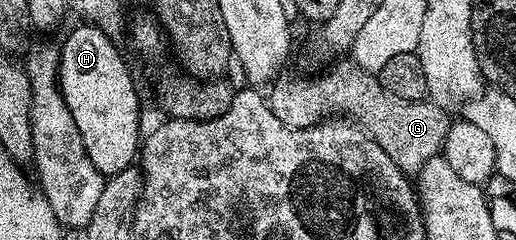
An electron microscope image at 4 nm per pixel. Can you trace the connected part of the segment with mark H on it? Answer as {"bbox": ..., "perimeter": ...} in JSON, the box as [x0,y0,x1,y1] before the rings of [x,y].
{"bbox":[58,22,140,178],"perimeter":[[[89,22],[79,23],[79,28],[74,28],[66,36],[66,41],[60,44],[60,55],[58,58],[58,87],[62,90],[62,97],[68,106],[68,110],[72,114],[72,118],[76,122],[76,130],[80,130],[80,138],[84,142],[84,150],[88,154],[88,158],[92,158],[92,166],[96,166],[96,170],[100,170],[103,176],[109,178],[116,175],[120,170],[131,167],[135,163],[136,157],[140,152],[140,136],[138,140],[138,92],[134,89],[134,80],[130,77],[130,68],[122,61],[122,56],[118,53],[118,48],[112,41],[106,37],[107,33],[101,28],[95,28]]]}

